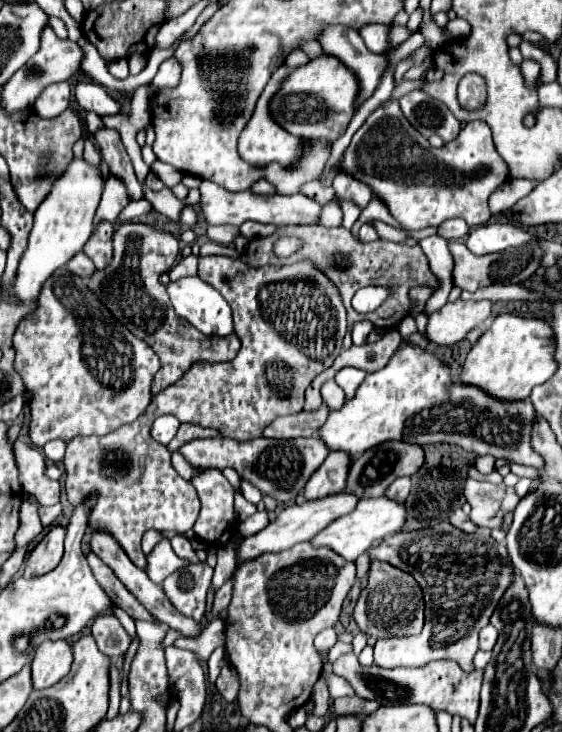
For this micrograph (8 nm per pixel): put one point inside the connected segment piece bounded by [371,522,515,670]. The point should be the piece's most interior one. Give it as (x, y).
(463, 576)

